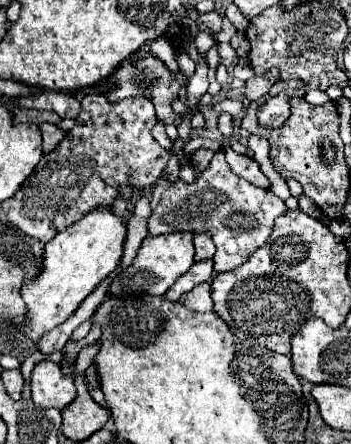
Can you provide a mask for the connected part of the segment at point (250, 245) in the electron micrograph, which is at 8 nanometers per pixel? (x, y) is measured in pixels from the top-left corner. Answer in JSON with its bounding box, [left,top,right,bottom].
[147,151,287,271]

